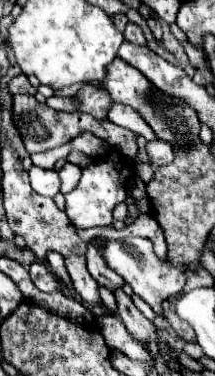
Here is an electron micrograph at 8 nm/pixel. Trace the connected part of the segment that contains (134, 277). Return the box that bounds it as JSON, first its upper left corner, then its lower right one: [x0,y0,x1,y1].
[103,238,191,316]

